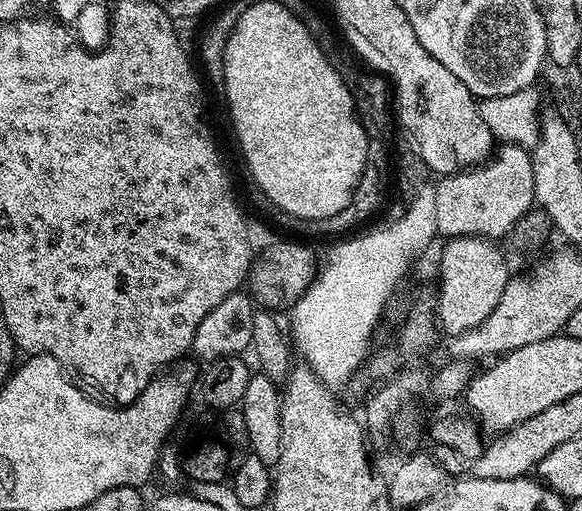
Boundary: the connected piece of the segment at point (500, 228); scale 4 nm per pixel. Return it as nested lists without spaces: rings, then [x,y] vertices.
[[[505,143],[495,148],[494,154],[487,161],[478,167],[473,167],[467,171],[458,171],[455,175],[446,175],[435,180],[436,188],[432,191],[432,211],[430,207],[430,217],[436,222],[436,231],[439,232],[445,240],[457,239],[458,237],[466,237],[467,235],[477,235],[483,239],[491,239],[493,241],[503,240],[503,235],[514,232],[520,226],[520,220],[533,210],[536,198],[534,197],[534,165],[532,157],[527,147],[520,147],[517,143]]]

